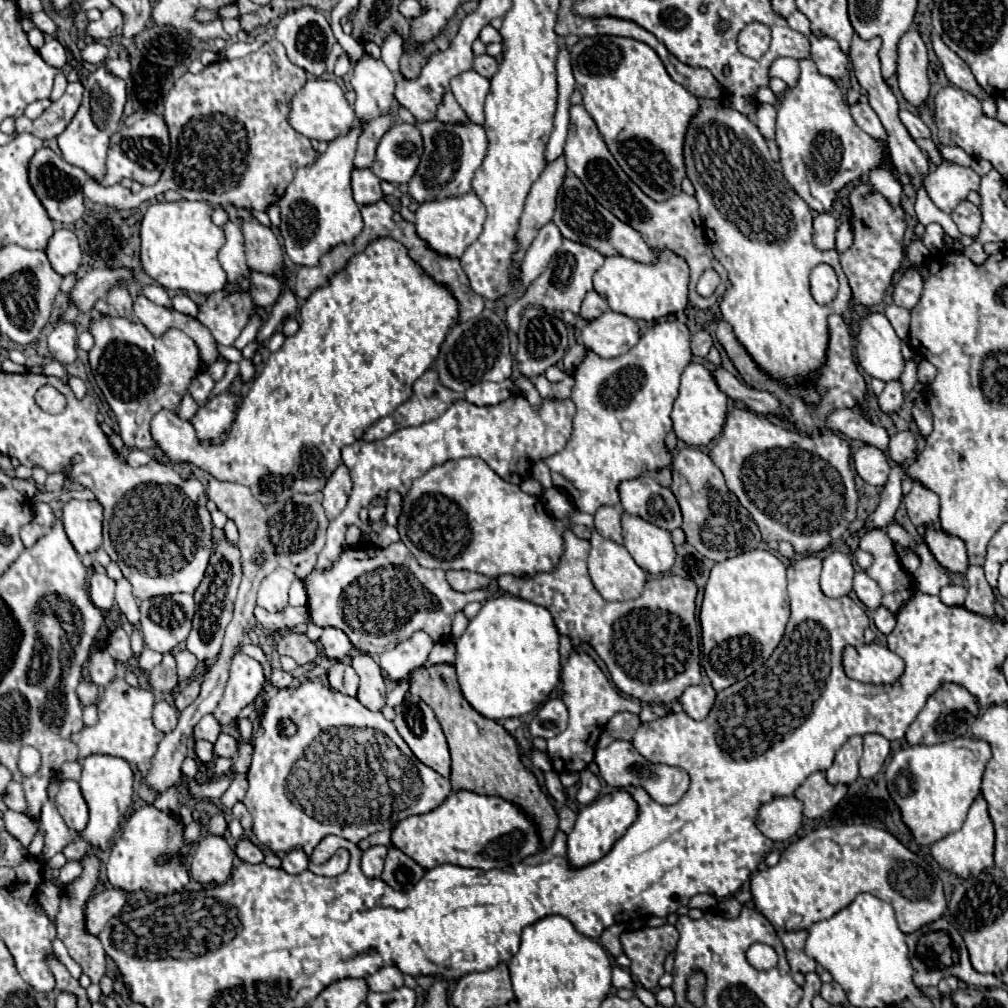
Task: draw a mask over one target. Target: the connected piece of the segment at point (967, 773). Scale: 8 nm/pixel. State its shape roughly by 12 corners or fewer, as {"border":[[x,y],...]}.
{"border":[[906,746],[886,786],[918,846],[962,828],[990,746]]}

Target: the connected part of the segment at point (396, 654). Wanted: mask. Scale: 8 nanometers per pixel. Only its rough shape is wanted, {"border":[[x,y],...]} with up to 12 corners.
{"border":[[416,632],[378,662],[384,680],[400,682],[426,662],[434,640]]}

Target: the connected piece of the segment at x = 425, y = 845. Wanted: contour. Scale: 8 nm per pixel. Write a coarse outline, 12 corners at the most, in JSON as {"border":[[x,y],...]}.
{"border":[[468,790],[392,828],[426,870],[506,868],[540,850],[518,806]]}

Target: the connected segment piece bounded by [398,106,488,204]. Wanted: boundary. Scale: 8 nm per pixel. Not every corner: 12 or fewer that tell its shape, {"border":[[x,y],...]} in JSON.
{"border":[[416,122],[424,156],[408,194],[462,196],[486,154],[482,126]]}

